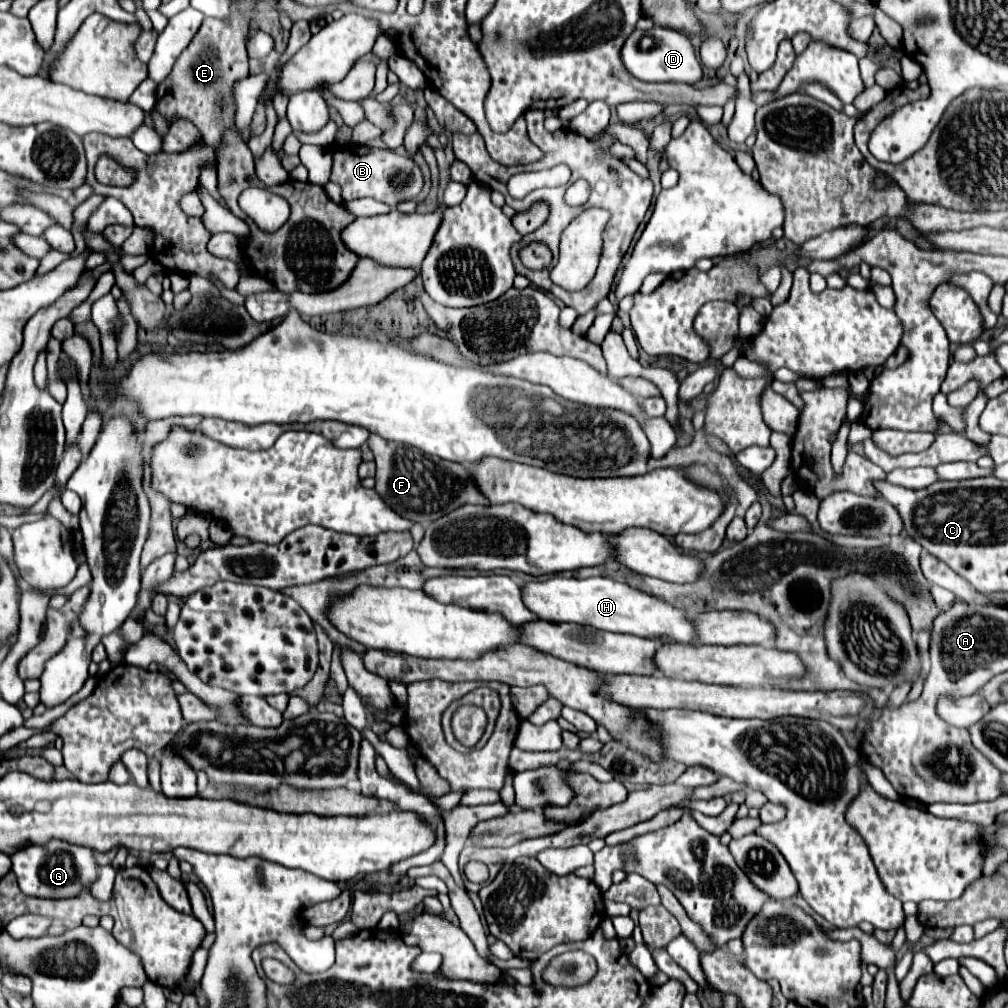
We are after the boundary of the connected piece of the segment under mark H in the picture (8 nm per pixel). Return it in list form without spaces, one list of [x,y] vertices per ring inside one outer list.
[[[551,577],[547,581],[531,581],[521,587],[521,595],[527,609],[543,621],[589,625],[601,631],[631,633],[637,637],[663,635],[679,643],[689,643],[693,639],[691,617],[683,609],[675,609],[663,599],[657,599],[653,595],[647,595],[639,589],[633,589],[625,583],[607,577],[589,577],[589,579]]]

